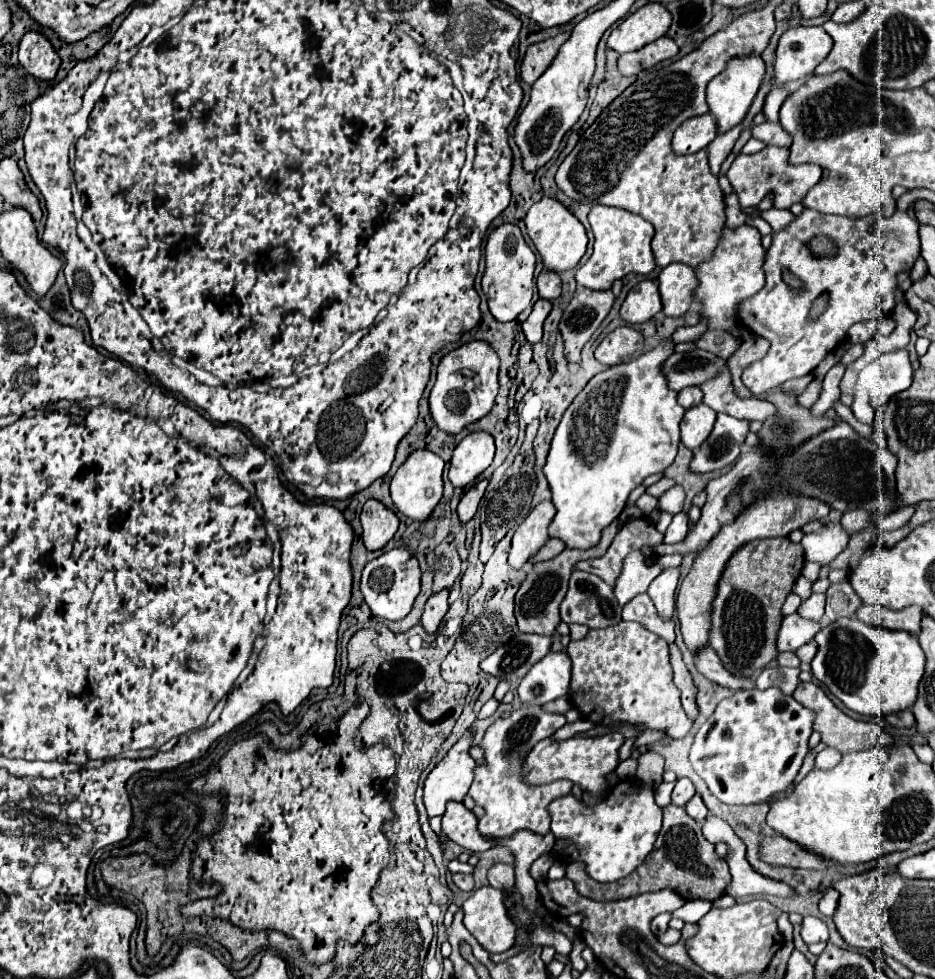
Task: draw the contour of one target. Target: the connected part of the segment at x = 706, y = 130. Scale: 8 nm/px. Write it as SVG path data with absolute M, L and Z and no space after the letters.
M712 114L694 116L678 126L678 130L674 132L672 148L676 154L694 154L706 148L716 136L716 120Z

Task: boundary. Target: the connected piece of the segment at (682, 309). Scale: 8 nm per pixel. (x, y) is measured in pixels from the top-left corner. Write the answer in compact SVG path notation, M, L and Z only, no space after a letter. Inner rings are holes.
M670 264L660 272L658 282L664 314L672 318L684 316L694 300L694 290L698 284L694 270L686 264Z

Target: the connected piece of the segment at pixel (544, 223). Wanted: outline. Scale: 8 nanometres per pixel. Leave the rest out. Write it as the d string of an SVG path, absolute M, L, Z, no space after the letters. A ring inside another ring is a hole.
M544 196L540 202L534 202L530 206L524 220L526 220L528 236L534 242L536 250L540 252L542 262L544 262L544 266L548 270L560 274L564 270L574 268L580 262L580 258L584 256L586 246L588 246L588 236L586 236L584 226L580 224L580 220L564 204L560 204L554 198Z

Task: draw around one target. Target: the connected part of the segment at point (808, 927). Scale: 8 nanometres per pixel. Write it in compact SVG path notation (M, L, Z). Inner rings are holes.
M806 916L806 918L802 920L800 936L802 936L802 940L804 940L806 944L828 942L828 926L826 926L820 918Z

